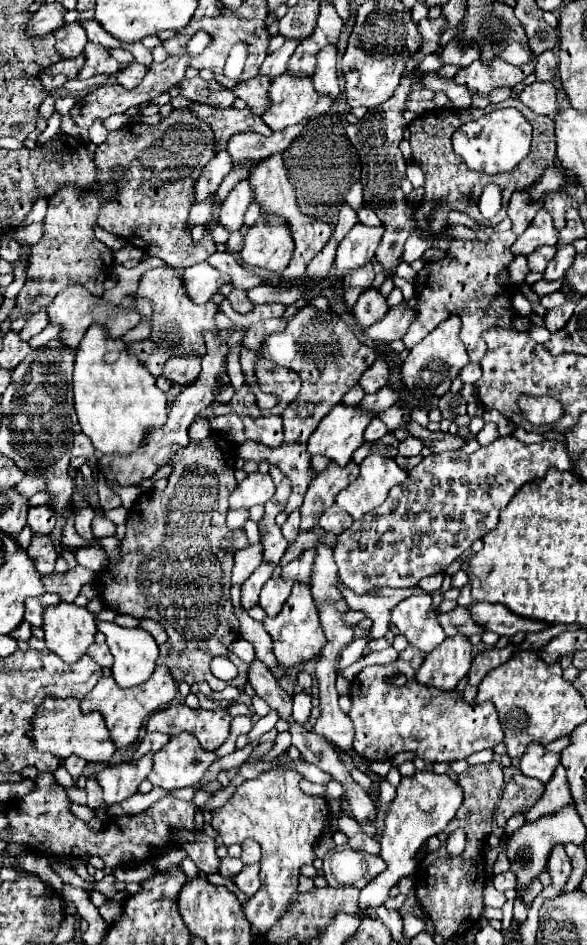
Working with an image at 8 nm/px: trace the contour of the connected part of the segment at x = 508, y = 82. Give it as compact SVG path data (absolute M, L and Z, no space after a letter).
M532 52L532 60L522 66L508 64L502 58L476 60L474 64L460 68L454 80L456 84L462 84L470 90L478 90L478 94L488 94L492 88L516 86L518 82L522 82L534 70L536 58L538 56Z

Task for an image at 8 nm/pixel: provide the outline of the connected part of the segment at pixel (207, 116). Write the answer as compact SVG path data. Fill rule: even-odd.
M192 104L192 112L206 120L210 126L214 126L214 134L218 136L218 150L226 148L226 140L236 134L236 132L258 132L264 136L270 136L270 128L268 124L262 120L262 116L252 114L250 108L244 110L236 110L236 108L212 108L206 104Z

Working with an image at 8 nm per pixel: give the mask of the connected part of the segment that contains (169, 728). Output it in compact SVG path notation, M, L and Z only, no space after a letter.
M174 704L166 710L150 716L146 730L162 732L168 736L176 736L180 732L190 732L198 738L204 750L216 750L224 744L230 732L230 714L226 710L194 710L186 704Z

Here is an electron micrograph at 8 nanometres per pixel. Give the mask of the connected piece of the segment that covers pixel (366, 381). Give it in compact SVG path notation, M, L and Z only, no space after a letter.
M378 356L378 360L362 374L362 388L366 392L376 392L378 388L382 388L390 378L390 366L388 362L384 362L384 356Z

